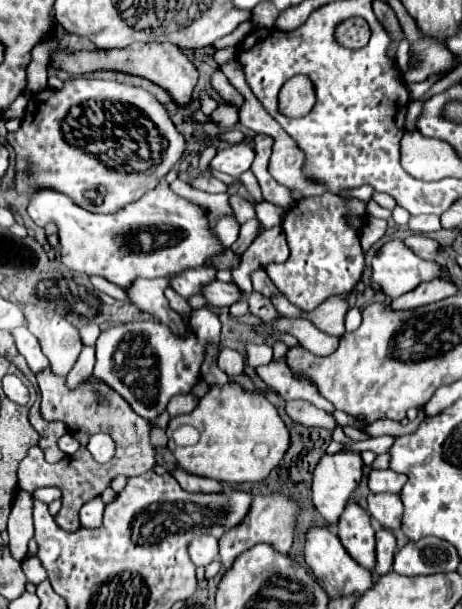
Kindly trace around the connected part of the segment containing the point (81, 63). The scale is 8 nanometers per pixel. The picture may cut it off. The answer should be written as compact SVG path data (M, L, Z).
M169 42L133 44L125 50L93 50L93 52L55 50L53 52L53 66L63 68L73 76L103 70L103 68L131 72L131 74L149 78L151 82L159 84L159 86L169 91L173 100L184 109L187 109L191 102L191 94L199 77L196 67L190 62L189 58L179 47Z

